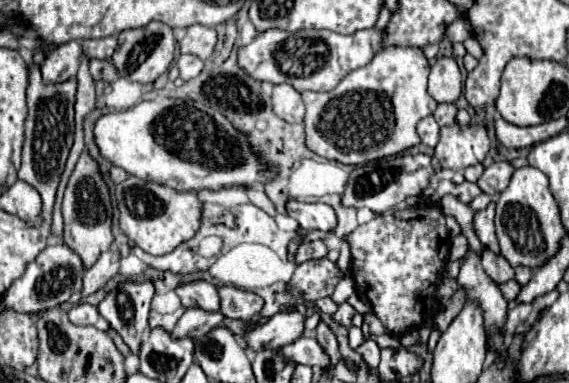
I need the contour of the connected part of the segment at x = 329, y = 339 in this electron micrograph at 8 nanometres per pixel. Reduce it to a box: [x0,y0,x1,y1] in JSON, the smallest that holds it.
[316,323,342,365]

